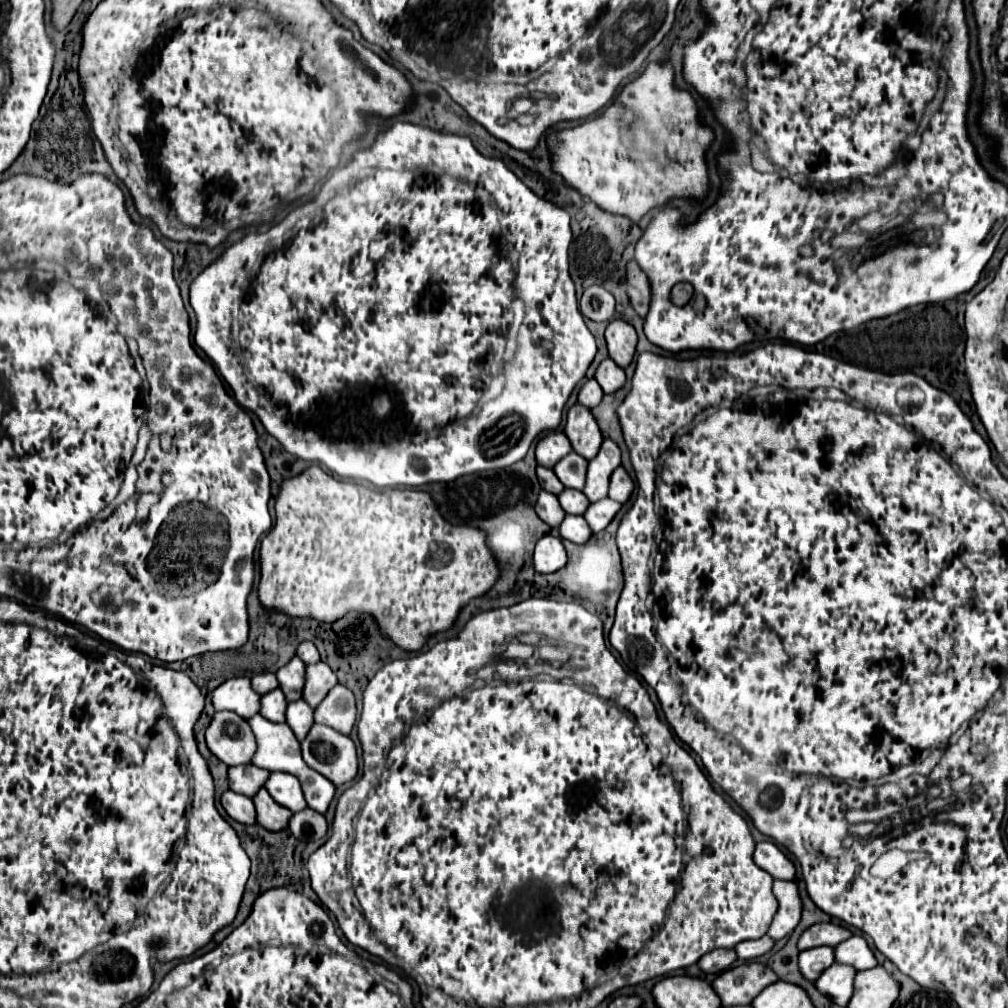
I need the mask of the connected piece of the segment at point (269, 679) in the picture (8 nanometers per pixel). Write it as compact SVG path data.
M261 673L261 675L255 675L255 677L251 679L251 685L253 685L253 689L255 689L259 695L265 695L265 693L277 689L277 687L279 687L279 681L277 681L277 677L275 677L273 673Z

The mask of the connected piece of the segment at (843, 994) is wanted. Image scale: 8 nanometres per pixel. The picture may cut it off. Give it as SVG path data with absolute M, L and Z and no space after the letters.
M833 963L827 971L823 971L823 975L815 981L815 985L823 995L831 997L837 1005L845 1007L853 995L855 973L857 971L851 965Z

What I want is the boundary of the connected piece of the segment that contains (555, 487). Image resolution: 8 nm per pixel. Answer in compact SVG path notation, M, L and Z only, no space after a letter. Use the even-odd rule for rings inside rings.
M537 467L537 477L539 477L539 483L545 491L553 493L553 495L559 495L565 487L561 485L561 481L557 479L557 475L553 473L553 469L547 469L547 467Z

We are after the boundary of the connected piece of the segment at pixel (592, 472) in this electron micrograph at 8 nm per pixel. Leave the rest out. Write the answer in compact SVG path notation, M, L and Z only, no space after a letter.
M605 439L601 445L601 451L597 453L595 459L589 461L589 471L587 471L587 483L583 493L591 503L605 499L607 489L609 489L609 477L615 467L621 465L621 451L619 447L611 441Z

